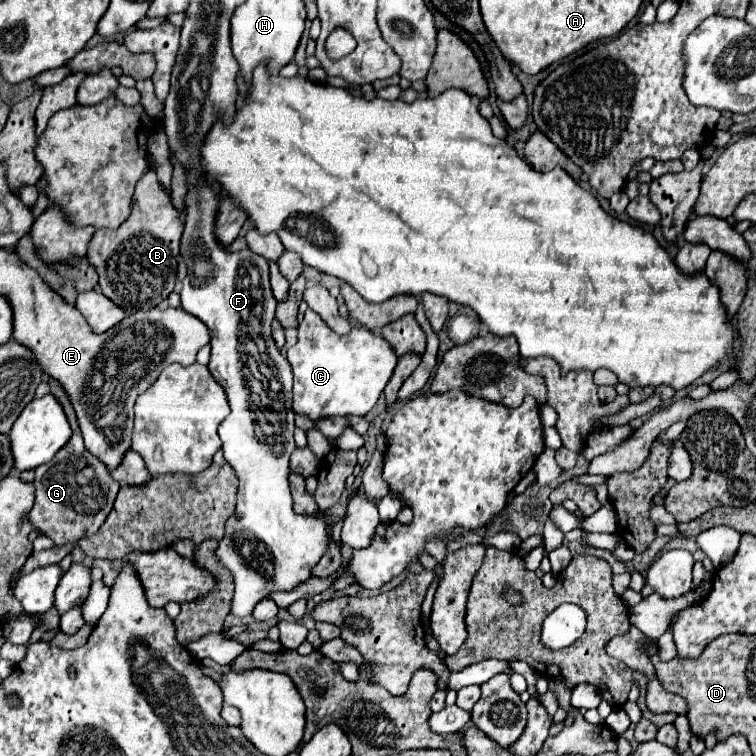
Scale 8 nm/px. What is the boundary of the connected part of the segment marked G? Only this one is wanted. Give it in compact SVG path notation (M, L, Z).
M72 434L66 448L62 448L50 464L42 464L42 468L34 472L36 502L30 510L30 520L38 530L52 538L56 546L74 546L80 538L98 532L112 510L120 484L110 476L106 466L84 448L80 434Z

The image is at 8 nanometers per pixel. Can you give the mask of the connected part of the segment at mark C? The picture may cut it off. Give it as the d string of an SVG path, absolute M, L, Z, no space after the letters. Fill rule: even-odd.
M310 308L306 310L302 324L298 324L298 342L286 356L294 370L292 410L306 414L312 420L346 414L366 416L378 402L398 362L394 348L390 348L382 336L376 336L366 328L352 328L346 336L338 336Z

